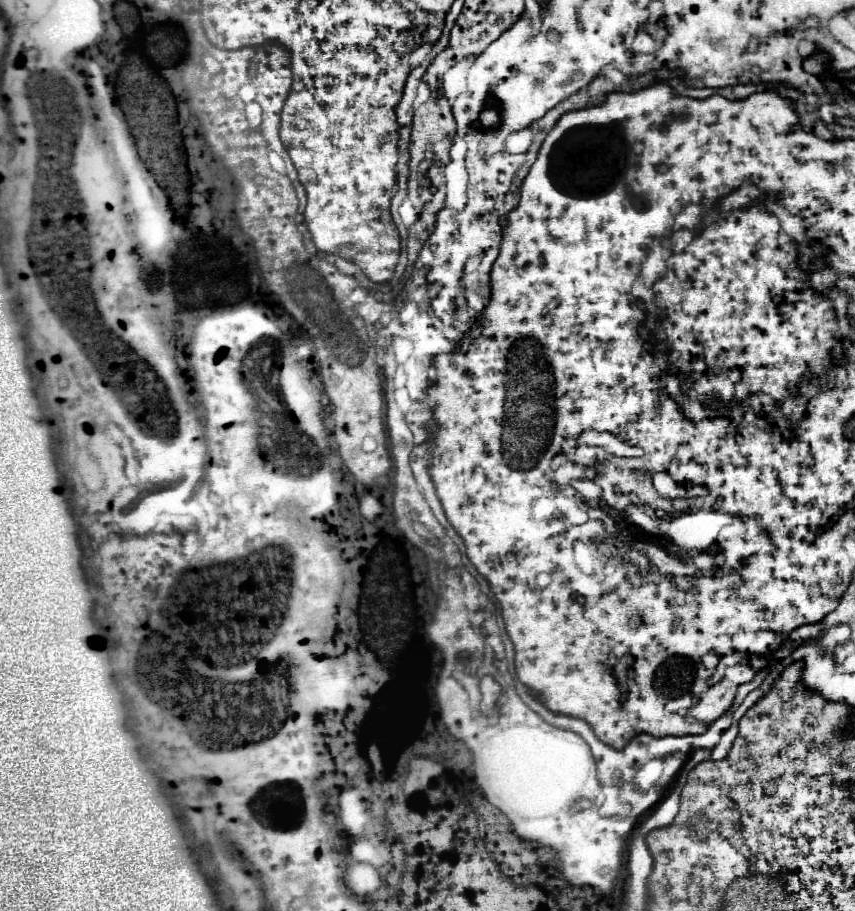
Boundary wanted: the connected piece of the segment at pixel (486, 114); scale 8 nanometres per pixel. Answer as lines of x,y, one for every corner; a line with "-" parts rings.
488,98
486,108
480,112
480,126
482,128
498,128
500,126
500,104
496,104
496,98

